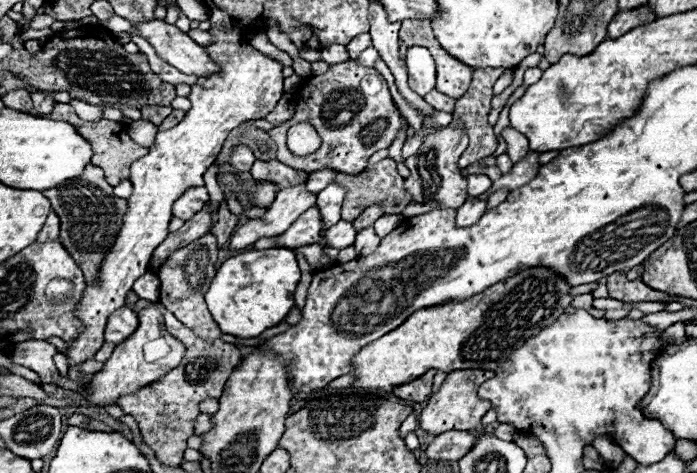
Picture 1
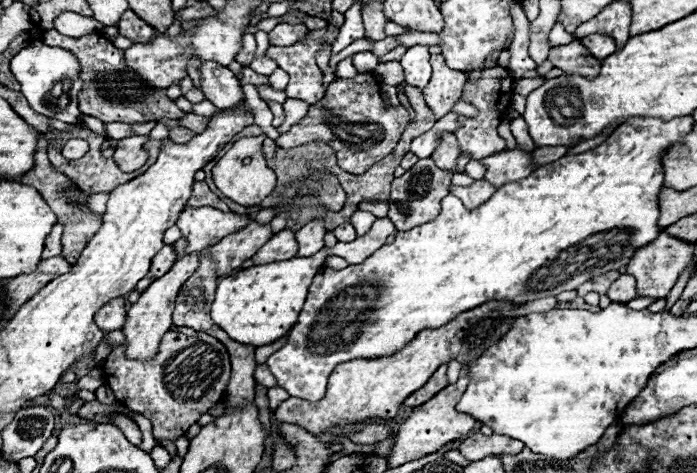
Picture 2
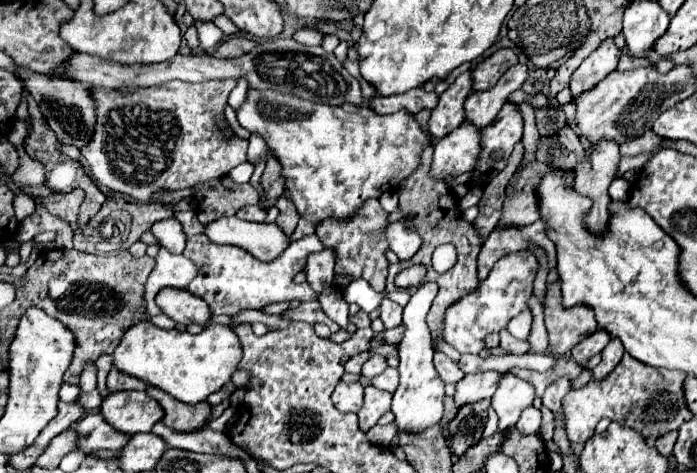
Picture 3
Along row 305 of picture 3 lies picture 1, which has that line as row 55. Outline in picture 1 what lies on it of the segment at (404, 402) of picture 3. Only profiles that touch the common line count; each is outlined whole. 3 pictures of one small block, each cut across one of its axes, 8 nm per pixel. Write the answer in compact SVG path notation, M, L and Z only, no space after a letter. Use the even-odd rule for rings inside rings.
M410 46L406 54L408 86L424 96L436 86L436 64L424 46Z

